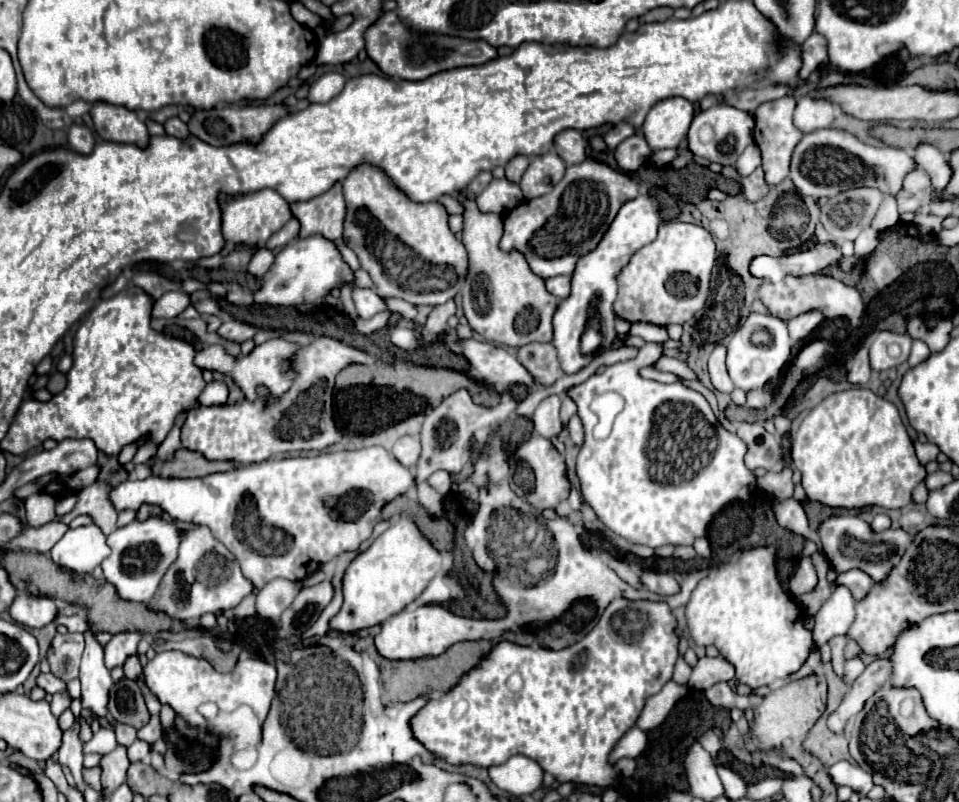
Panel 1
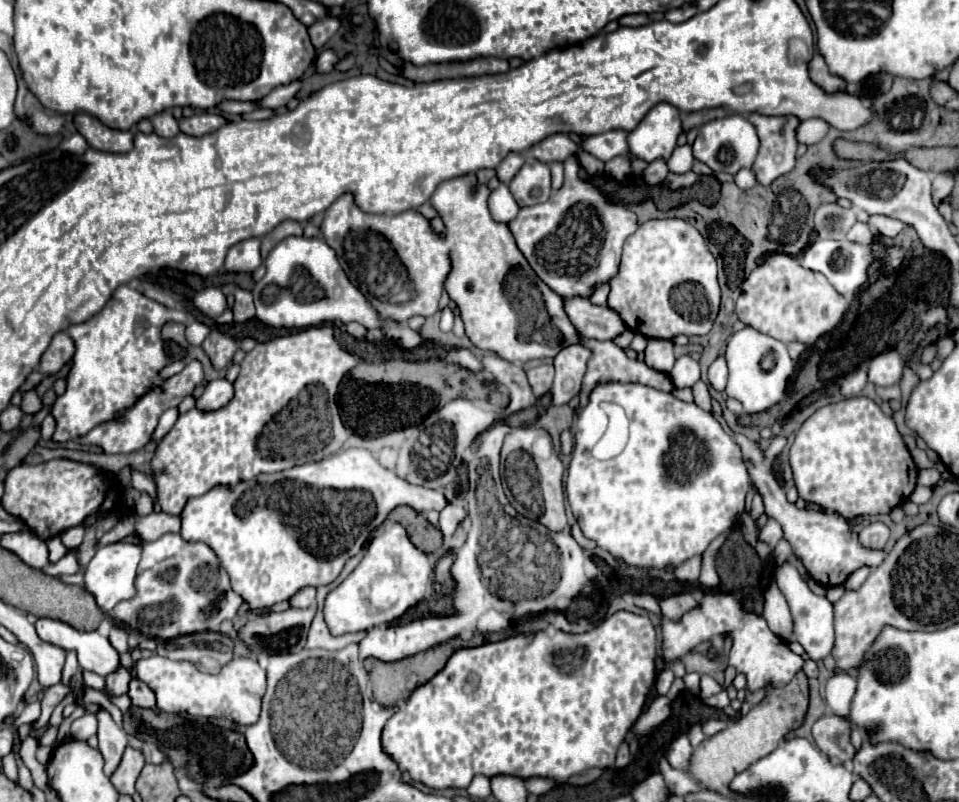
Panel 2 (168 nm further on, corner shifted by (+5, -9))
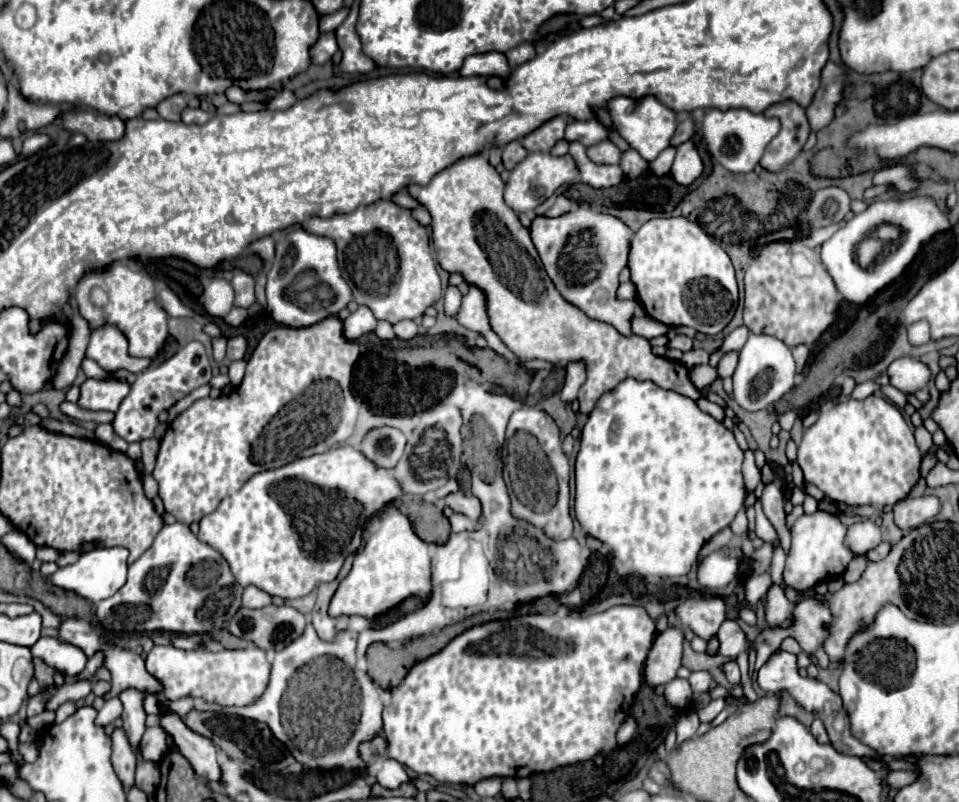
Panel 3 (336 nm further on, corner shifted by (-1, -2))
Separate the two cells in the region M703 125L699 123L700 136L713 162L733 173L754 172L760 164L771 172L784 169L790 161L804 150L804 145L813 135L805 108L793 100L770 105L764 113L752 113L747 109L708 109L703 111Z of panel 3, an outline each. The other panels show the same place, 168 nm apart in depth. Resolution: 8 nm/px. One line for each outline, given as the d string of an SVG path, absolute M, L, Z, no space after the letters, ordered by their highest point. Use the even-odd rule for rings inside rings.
M793 100L770 105L764 112L766 117L775 117L781 123L779 134L775 135L764 151L760 165L771 172L784 169L790 161L804 150L804 145L813 135L805 108Z
M708 109L703 111L703 125L699 123L700 136L703 135L703 145L706 146L713 162L733 173L746 174L754 172L760 164L761 157L767 145L779 134L781 123L775 117L766 117L764 113L752 113L747 109Z

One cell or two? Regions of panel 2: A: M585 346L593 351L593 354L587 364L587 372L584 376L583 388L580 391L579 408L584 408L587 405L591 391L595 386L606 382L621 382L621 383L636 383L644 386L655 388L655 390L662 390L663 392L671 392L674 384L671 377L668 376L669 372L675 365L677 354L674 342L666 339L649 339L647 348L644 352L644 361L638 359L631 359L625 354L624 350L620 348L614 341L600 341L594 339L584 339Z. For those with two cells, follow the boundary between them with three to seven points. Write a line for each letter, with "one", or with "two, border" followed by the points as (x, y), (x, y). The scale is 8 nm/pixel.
A: two, border (643, 361), (650, 367), (663, 371), (667, 375)

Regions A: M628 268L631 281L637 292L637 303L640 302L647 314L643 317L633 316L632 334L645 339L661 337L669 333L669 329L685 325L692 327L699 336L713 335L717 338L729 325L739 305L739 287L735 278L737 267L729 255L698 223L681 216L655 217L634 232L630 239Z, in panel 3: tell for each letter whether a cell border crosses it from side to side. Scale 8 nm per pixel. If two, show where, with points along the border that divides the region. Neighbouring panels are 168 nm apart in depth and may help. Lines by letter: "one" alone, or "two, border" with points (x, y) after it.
A: two, border (646, 315), (648, 314), (652, 318), (664, 322), (671, 327)

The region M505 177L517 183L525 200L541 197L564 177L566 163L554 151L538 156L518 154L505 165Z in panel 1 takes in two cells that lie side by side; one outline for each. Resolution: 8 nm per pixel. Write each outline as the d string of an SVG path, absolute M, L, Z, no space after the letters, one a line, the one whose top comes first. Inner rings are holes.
M554 151L533 156L522 179L517 183L525 200L541 197L557 186L564 177L566 163Z
M518 154L510 158L510 162L505 165L505 177L513 183L519 183L522 174L526 172L527 166L531 162L531 156Z

